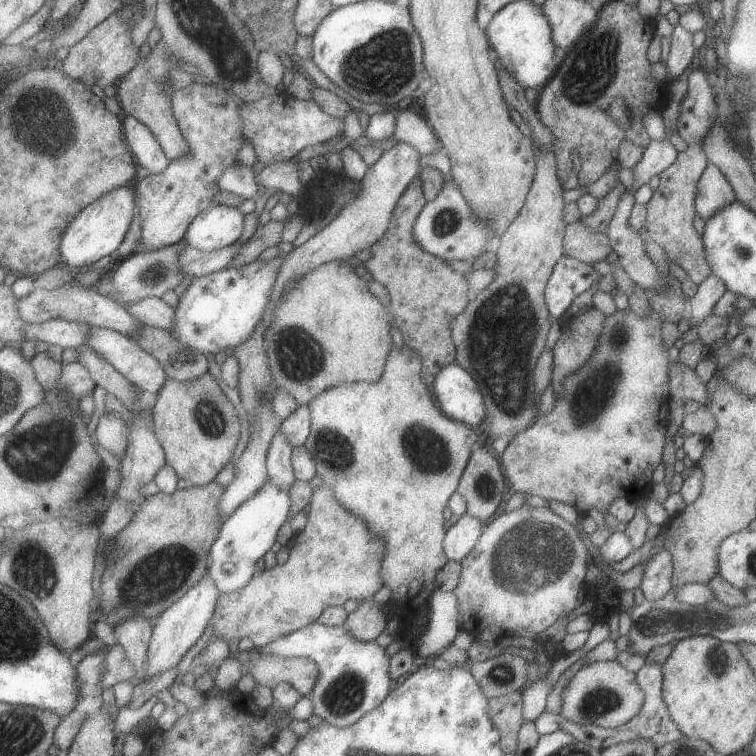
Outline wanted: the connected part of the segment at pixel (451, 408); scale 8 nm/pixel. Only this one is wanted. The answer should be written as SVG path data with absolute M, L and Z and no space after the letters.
M460 363L442 369L434 394L446 415L472 427L484 427L487 416L481 387Z

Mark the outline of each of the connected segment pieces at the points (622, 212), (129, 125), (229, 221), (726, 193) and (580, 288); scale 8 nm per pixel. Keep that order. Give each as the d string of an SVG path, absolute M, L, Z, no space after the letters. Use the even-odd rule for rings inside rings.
M626 190L606 230L609 248L619 255L619 264L638 286L644 290L661 289L666 286L665 281L659 275L654 261L648 256L641 233L629 223L634 203L634 194Z
M124 115L124 121L125 136L138 158L138 164L147 166L154 175L166 171L172 160L154 131L134 115Z
M215 205L203 212L188 231L186 244L213 251L238 242L246 230L246 214L238 207Z
M708 163L697 182L695 211L708 220L717 210L736 200L735 190L718 166Z
M562 255L545 288L545 301L553 318L564 319L574 298L590 289L600 274L589 264Z

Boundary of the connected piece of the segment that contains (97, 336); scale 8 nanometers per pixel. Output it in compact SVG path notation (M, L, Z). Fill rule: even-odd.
M94 327L91 330L87 344L95 351L98 351L108 362L115 364L122 374L125 374L133 383L136 383L144 392L154 398L157 398L170 379L168 371L158 357L155 357L139 342L136 342L136 339L113 328Z

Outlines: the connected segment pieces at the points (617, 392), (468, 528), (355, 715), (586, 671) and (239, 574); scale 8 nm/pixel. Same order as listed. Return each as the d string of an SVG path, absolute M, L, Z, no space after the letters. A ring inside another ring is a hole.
M630 308L626 312L617 310L614 314L604 318L604 322L598 344L595 347L595 353L591 355L590 360L586 361L586 364L579 368L578 372L565 378L563 396L556 399L552 412L546 414L546 416L540 413L532 425L526 427L524 431L511 439L501 455L503 467L506 469L506 478L510 481L510 486L514 493L524 492L526 496L534 495L540 496L547 501L554 499L564 502L572 508L574 507L581 516L588 515L591 508L597 508L599 511L606 513L610 503L620 496L626 495L635 499L648 496L654 485L652 474L654 474L658 464L662 462L662 452L664 452L664 444L666 444L666 430L669 427L669 347L664 344L661 335L661 324L664 321L652 310L649 317L639 317Z
M466 513L452 526L447 534L445 549L452 561L463 561L477 546L484 532L485 523L478 517Z
M321 621L282 637L261 649L261 655L306 657L320 665L320 687L313 690L310 698L314 714L337 727L349 727L365 718L370 711L381 707L393 694L393 656L388 648L377 640L357 639L346 625L333 627Z
M616 660L594 661L591 664L584 665L568 680L568 684L564 686L561 696L562 705L559 712L561 719L575 722L580 726L596 725L605 729L613 729L626 724L626 722L638 714L644 702L644 691L636 682L636 675L626 670Z
M268 479L254 498L247 500L226 522L211 550L211 576L223 593L233 593L246 588L258 574L258 560L264 558L278 542L282 526L288 522L293 511L292 488L283 489Z

